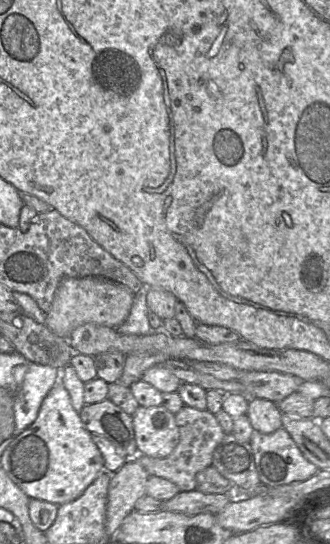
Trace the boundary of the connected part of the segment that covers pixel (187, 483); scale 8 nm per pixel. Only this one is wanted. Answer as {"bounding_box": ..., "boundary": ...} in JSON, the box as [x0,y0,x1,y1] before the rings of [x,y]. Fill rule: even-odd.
{"bounding_box":[137,405,226,491],"boundary":[[[186,405],[175,414],[179,429],[179,441],[173,452],[165,458],[137,455],[149,476],[157,476],[176,484],[180,491],[193,491],[197,488],[196,475],[212,464],[213,452],[226,435],[215,415],[208,410],[198,410]]]}

